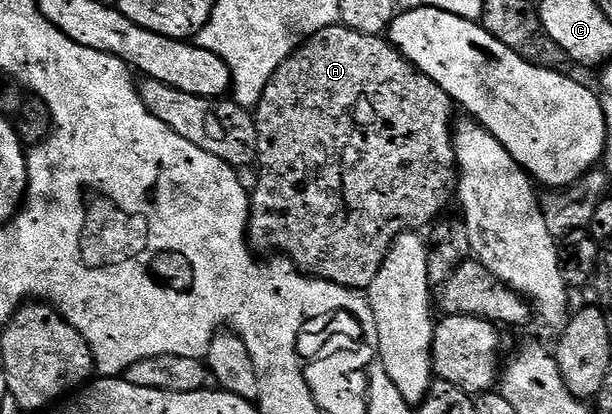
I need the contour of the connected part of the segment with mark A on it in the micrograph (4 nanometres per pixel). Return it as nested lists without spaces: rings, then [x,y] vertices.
[[[338,23],[305,38],[293,56],[288,57],[279,66],[275,75],[271,75],[255,110],[256,164],[261,165],[261,174],[257,177],[257,186],[252,186],[251,189],[247,234],[250,246],[260,251],[270,245],[271,248],[277,249],[273,251],[284,255],[300,272],[310,277],[320,277],[322,281],[330,281],[348,289],[368,290],[375,275],[379,275],[379,267],[383,267],[383,259],[389,254],[394,239],[404,233],[421,231],[424,225],[432,226],[442,216],[440,213],[448,207],[449,200],[454,200],[459,170],[457,156],[453,150],[453,109],[455,110],[454,102],[443,91],[443,87],[439,87],[431,78],[419,72],[384,36],[363,35]]]

